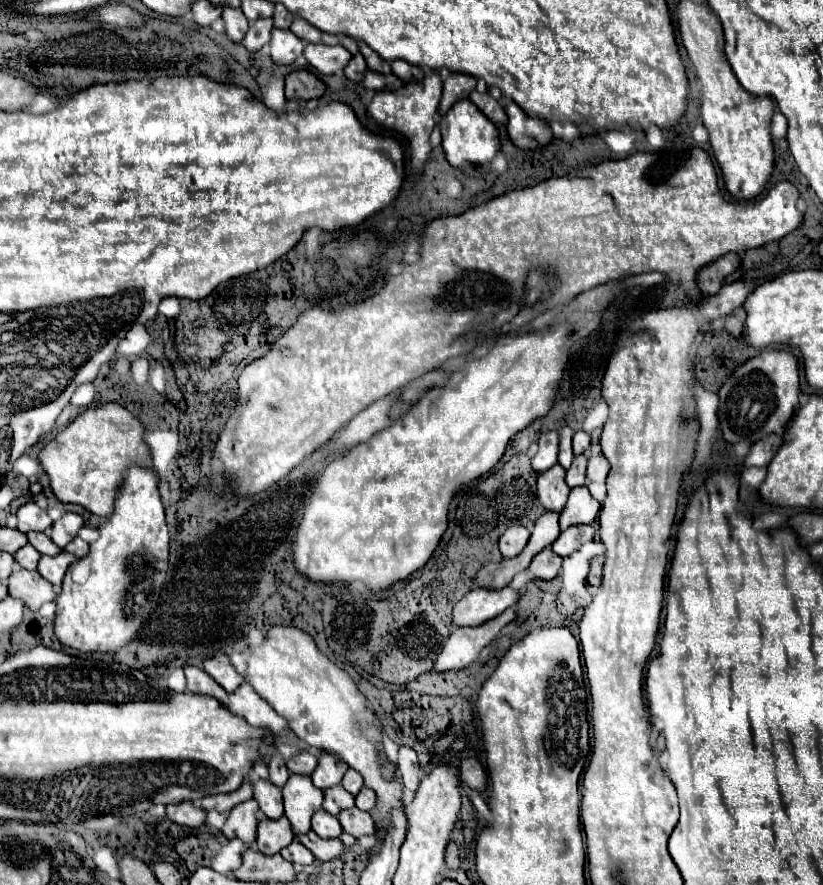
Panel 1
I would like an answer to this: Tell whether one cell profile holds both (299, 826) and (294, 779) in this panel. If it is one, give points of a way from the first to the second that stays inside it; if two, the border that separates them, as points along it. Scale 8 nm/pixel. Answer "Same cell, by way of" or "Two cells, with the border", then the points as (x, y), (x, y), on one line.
Same cell, by way of (305, 797)

